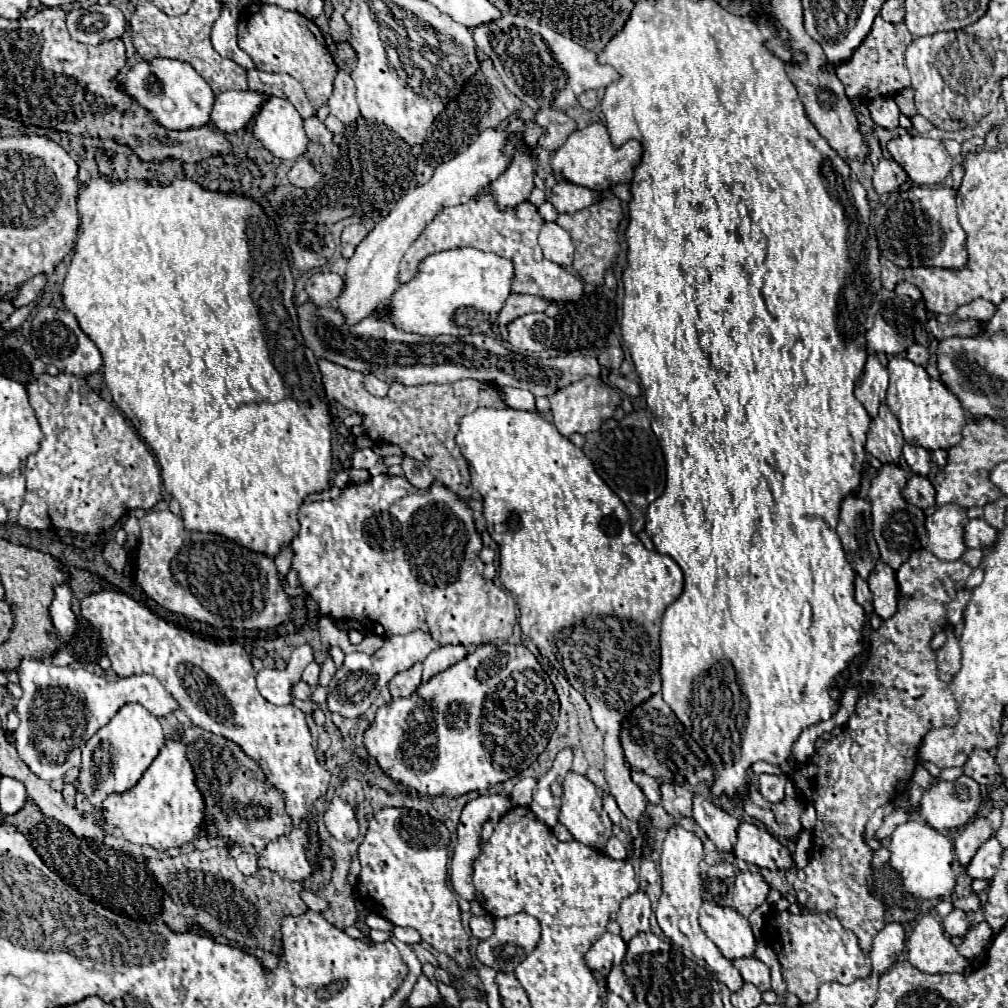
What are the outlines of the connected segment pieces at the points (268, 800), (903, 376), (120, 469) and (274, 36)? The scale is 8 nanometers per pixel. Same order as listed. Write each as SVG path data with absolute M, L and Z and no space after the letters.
M198 726L184 728L180 740L186 742L188 760L196 772L196 786L208 808L208 824L200 828L206 838L226 838L240 848L264 848L268 842L290 832L292 822L284 812L282 792L266 780L258 764L250 760L238 744Z
M892 358L888 362L890 384L886 390L886 404L900 422L902 436L908 444L922 446L926 450L952 448L962 440L962 426L966 422L960 400L940 382L928 376L924 366L910 362L908 358Z
M60 372L58 376L40 374L26 384L30 406L36 412L44 440L34 456L26 462L26 496L18 512L18 524L28 530L66 529L80 534L100 534L112 528L128 510L150 510L162 500L160 468L152 458L148 446L140 440L132 426L128 426L122 412L104 402L84 378Z
M260 2L246 6L238 22L238 46L256 62L258 70L272 74L284 72L296 78L316 110L328 102L338 66L334 64L318 26L300 12L290 12L280 6Z

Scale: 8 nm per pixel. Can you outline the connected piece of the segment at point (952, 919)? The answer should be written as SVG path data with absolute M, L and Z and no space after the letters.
M954 908L954 910L942 920L942 926L944 926L944 930L946 930L950 936L964 936L964 934L968 932L968 928L970 928L970 924L968 924L968 920L966 920L966 914L964 914L964 910L960 910L960 908Z

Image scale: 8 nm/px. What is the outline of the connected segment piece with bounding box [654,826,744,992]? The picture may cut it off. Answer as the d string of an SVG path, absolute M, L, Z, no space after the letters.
M672 826L668 830L668 836L662 844L662 854L660 854L660 868L662 868L662 894L658 898L658 906L654 910L658 926L662 928L664 936L672 940L672 944L690 950L696 958L702 958L718 976L720 982L724 982L730 992L736 992L742 988L744 978L740 972L734 968L730 960L722 956L718 946L704 934L704 930L698 924L698 910L702 905L702 878L698 864L702 860L702 842L694 832L688 832L680 826Z

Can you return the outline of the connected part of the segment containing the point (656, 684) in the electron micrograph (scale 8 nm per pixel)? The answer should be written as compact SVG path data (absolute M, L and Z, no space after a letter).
M476 408L474 412L466 414L460 422L460 432L456 436L456 444L460 446L462 454L468 458L470 466L472 466L472 486L482 494L484 498L484 518L488 522L488 532L492 536L492 540L499 546L498 555L500 556L500 564L498 568L498 578L502 582L502 586L506 590L510 590L516 598L518 598L518 608L520 608L520 628L522 632L538 646L540 654L544 658L550 658L550 662L554 662L554 658L558 658L558 654L562 656L562 668L566 672L568 682L588 700L590 712L592 712L592 720L598 726L598 730L604 732L604 754L606 754L606 782L610 786L610 794L616 798L618 808L624 812L624 816L628 816L630 820L646 820L644 818L644 794L642 790L632 782L630 778L630 766L624 758L622 752L622 744L620 744L620 726L622 720L628 716L628 712L632 712L632 708L636 708L638 704L642 704L644 700L648 700L652 694L660 692L662 688L662 680L660 680L660 646L658 646L658 636L660 636L660 618L664 614L664 610L682 594L684 588L684 576L680 566L666 554L660 554L656 550L646 550L644 544L640 542L638 536L632 534L630 528L630 514L624 506L624 502L606 486L606 482L596 474L592 462L584 456L584 452L580 448L576 448L568 438L564 438L556 426L542 418L538 412L524 412L524 410L512 410L512 408L504 408L504 410L494 410L494 408Z

